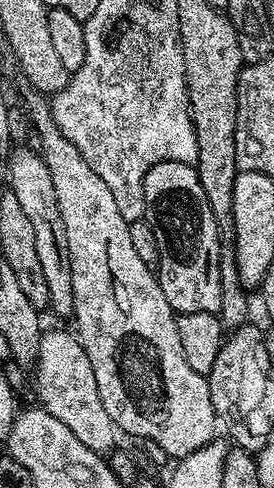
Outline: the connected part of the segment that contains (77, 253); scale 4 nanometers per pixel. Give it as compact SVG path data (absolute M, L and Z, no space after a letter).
M27 90L24 110L33 134L38 134L37 146L42 160L52 173L52 185L56 185L56 201L60 205L60 217L64 217L64 233L68 233L68 257L72 269L72 297L74 298L73 322L78 322L76 336L82 343L92 370L100 399L108 417L119 432L127 431L142 439L156 441L171 460L179 461L196 452L215 438L216 420L212 409L212 397L207 376L196 373L184 357L184 349L178 332L178 315L168 305L168 297L158 284L158 276L136 254L132 245L130 224L120 217L112 189L90 168L88 161L80 157L80 149L60 133L50 112L47 96L41 91Z

